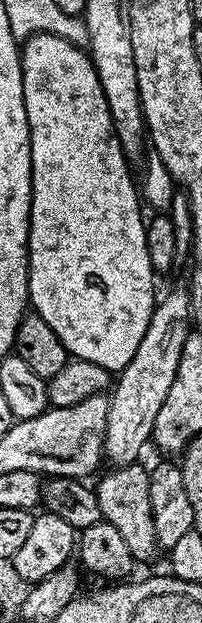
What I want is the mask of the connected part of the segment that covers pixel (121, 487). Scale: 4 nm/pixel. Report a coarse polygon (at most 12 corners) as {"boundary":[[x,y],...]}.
{"boundary":[[116,467],[94,487],[103,522],[136,561],[158,552],[150,471]]}

